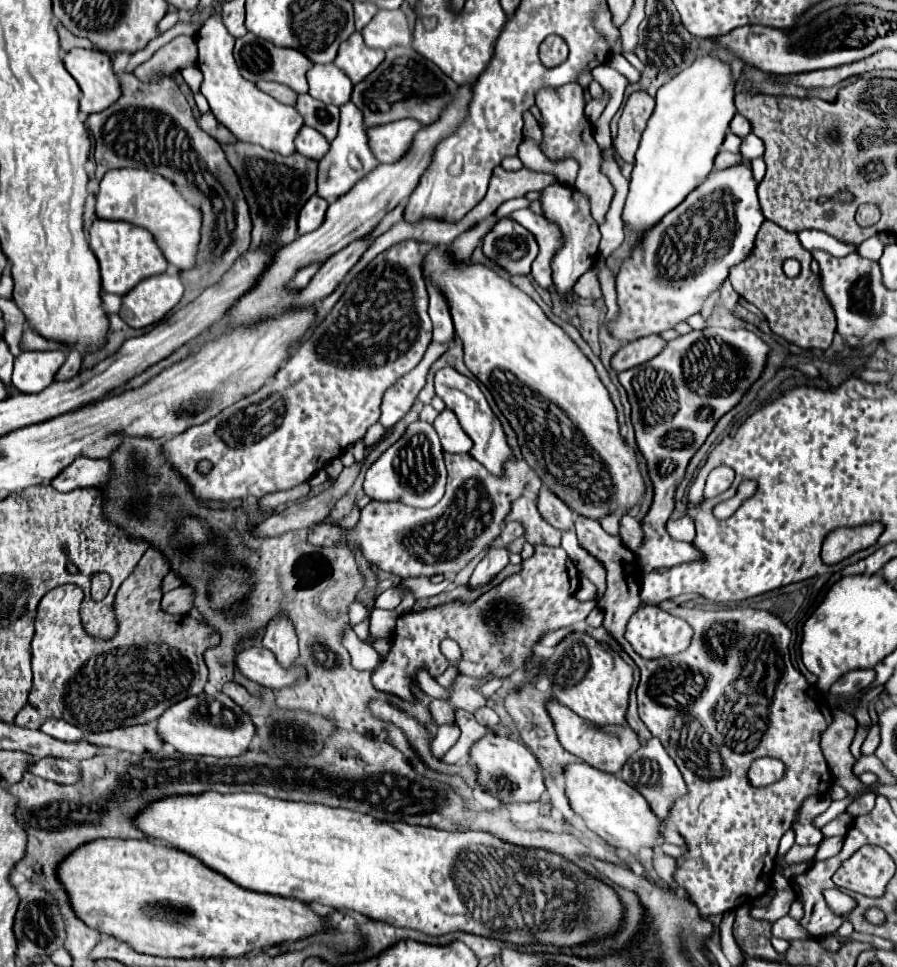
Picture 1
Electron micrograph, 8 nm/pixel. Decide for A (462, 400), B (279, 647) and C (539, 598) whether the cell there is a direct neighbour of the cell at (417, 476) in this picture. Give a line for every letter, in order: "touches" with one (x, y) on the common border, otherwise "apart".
A: apart
B: apart
C: apart

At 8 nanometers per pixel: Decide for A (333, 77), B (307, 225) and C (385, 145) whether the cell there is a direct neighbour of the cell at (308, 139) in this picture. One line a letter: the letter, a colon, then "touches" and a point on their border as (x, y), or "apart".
A: apart
B: apart
C: apart

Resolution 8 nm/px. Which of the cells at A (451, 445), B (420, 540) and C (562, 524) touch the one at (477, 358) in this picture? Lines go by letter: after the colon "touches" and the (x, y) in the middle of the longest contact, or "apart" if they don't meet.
A: apart
B: touches (527, 465)
C: touches (560, 499)

